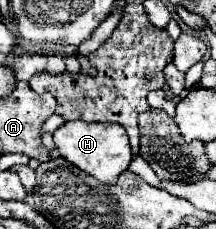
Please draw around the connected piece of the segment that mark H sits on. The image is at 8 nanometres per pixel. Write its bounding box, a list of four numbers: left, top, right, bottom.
[55,121,133,185]

